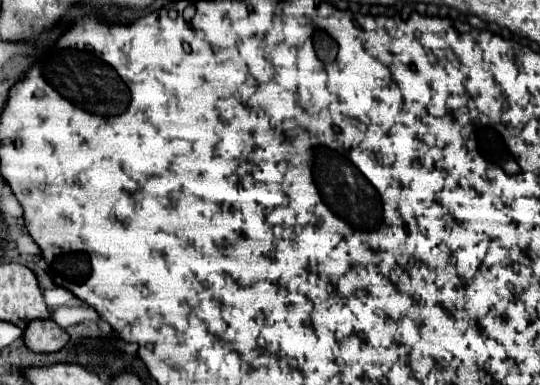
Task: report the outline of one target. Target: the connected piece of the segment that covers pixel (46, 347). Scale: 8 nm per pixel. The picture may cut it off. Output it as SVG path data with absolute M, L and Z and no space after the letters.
M52 319L32 321L24 331L24 341L30 351L36 353L54 353L68 343L68 333L60 329Z

